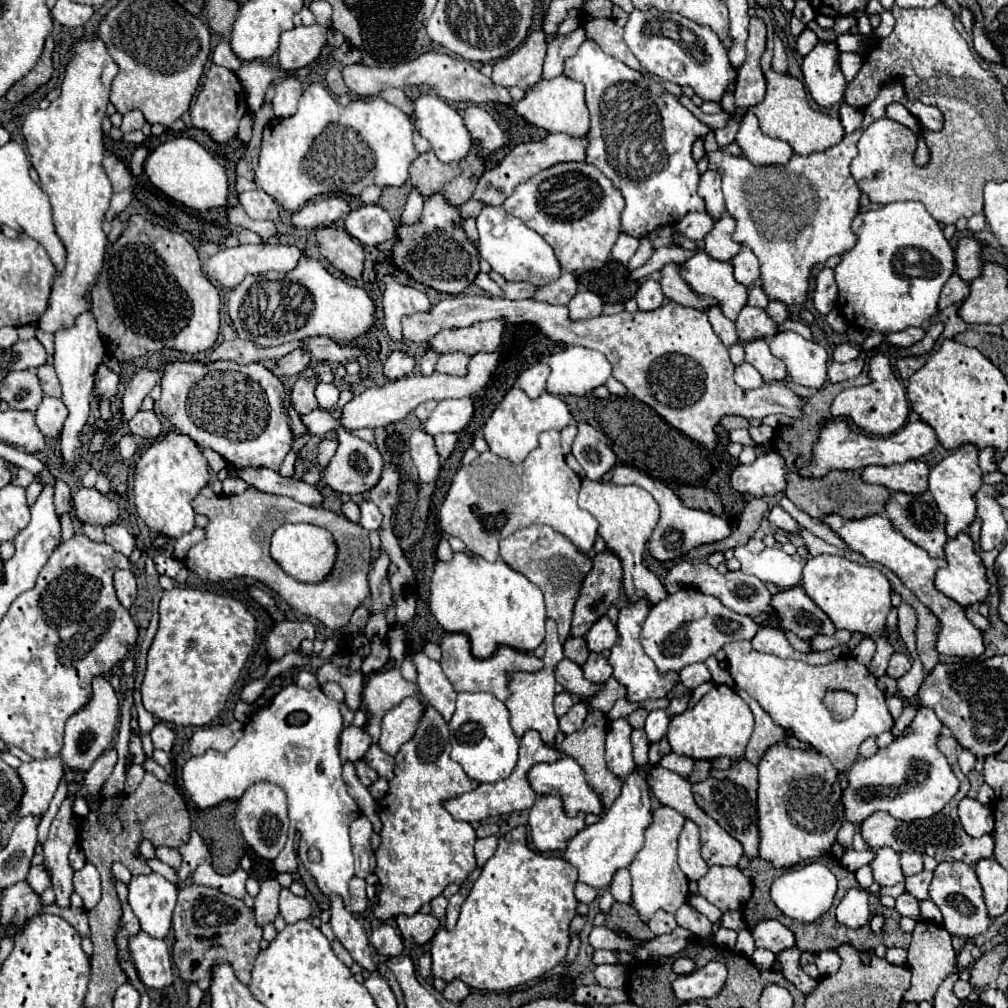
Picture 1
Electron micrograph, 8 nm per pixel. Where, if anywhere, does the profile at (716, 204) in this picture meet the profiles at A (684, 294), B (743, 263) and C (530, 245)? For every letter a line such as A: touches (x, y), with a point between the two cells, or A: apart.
A: apart
B: apart
C: apart

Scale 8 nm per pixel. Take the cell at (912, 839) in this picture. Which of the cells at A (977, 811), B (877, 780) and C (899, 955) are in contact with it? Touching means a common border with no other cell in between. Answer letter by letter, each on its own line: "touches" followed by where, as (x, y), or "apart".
A: touches (962, 825)
B: touches (942, 807)
C: apart

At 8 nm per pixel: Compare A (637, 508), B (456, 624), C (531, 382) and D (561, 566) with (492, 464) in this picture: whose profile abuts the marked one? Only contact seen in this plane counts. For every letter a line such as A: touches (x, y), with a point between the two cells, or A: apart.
A: touches (586, 509)
B: touches (481, 556)
C: apart
D: touches (548, 526)

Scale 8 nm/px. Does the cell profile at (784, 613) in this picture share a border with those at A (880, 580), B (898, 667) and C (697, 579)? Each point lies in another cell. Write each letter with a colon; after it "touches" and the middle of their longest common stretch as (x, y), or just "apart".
A: touches (818, 606)
B: apart
C: touches (771, 605)

